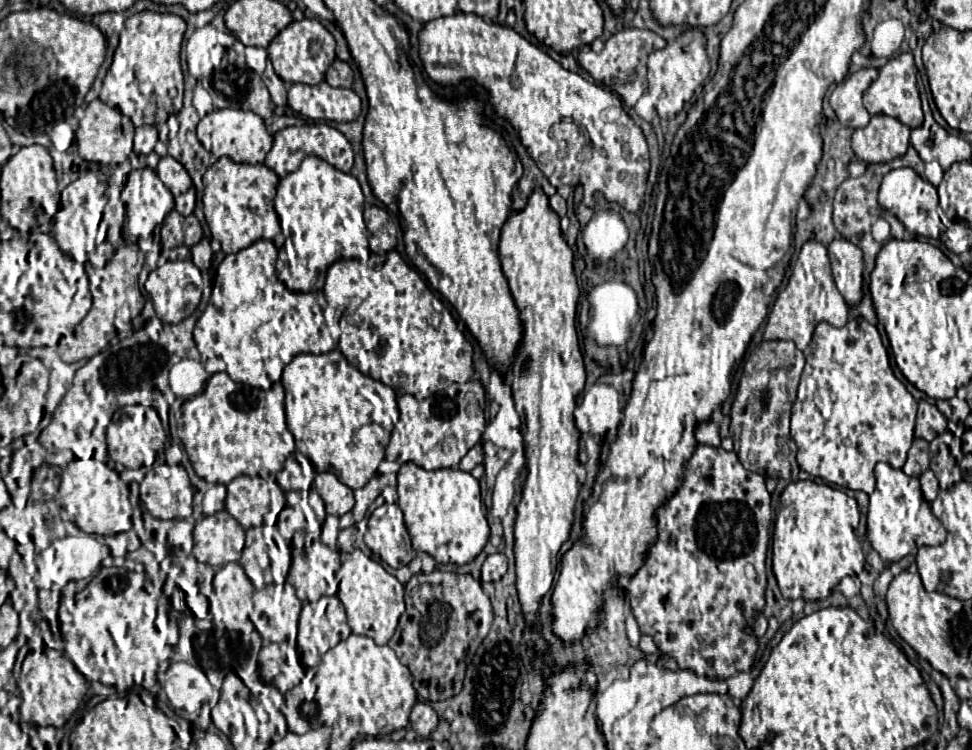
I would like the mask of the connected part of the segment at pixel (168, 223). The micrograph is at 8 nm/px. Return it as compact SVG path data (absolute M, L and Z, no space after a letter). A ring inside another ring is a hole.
M175 210L165 218L165 222L161 226L161 244L165 250L171 250L171 248L177 248L183 244L181 222L183 222L183 216Z

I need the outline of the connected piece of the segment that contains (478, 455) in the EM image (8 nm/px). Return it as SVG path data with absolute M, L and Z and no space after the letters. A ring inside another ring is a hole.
M475 444L475 446L465 454L465 458L461 460L459 468L471 472L473 466L477 466L477 464L481 464L481 462L483 462L483 446L481 446L481 444Z

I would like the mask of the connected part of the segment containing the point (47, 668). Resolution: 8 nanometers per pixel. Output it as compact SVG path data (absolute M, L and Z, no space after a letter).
M41 648L37 652L27 654L22 663L17 686L21 698L20 721L33 726L55 726L55 728L61 728L71 718L71 714L83 700L85 692L89 690L89 683L75 665L65 658L63 652L51 648Z

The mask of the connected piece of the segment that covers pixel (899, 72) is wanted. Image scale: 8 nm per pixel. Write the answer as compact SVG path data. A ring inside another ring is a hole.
M911 52L891 58L879 70L879 78L863 94L863 104L871 116L875 114L893 116L909 128L919 128L919 124L923 124L923 110L921 110L921 100L919 100L919 90L917 90L917 68L913 64Z

